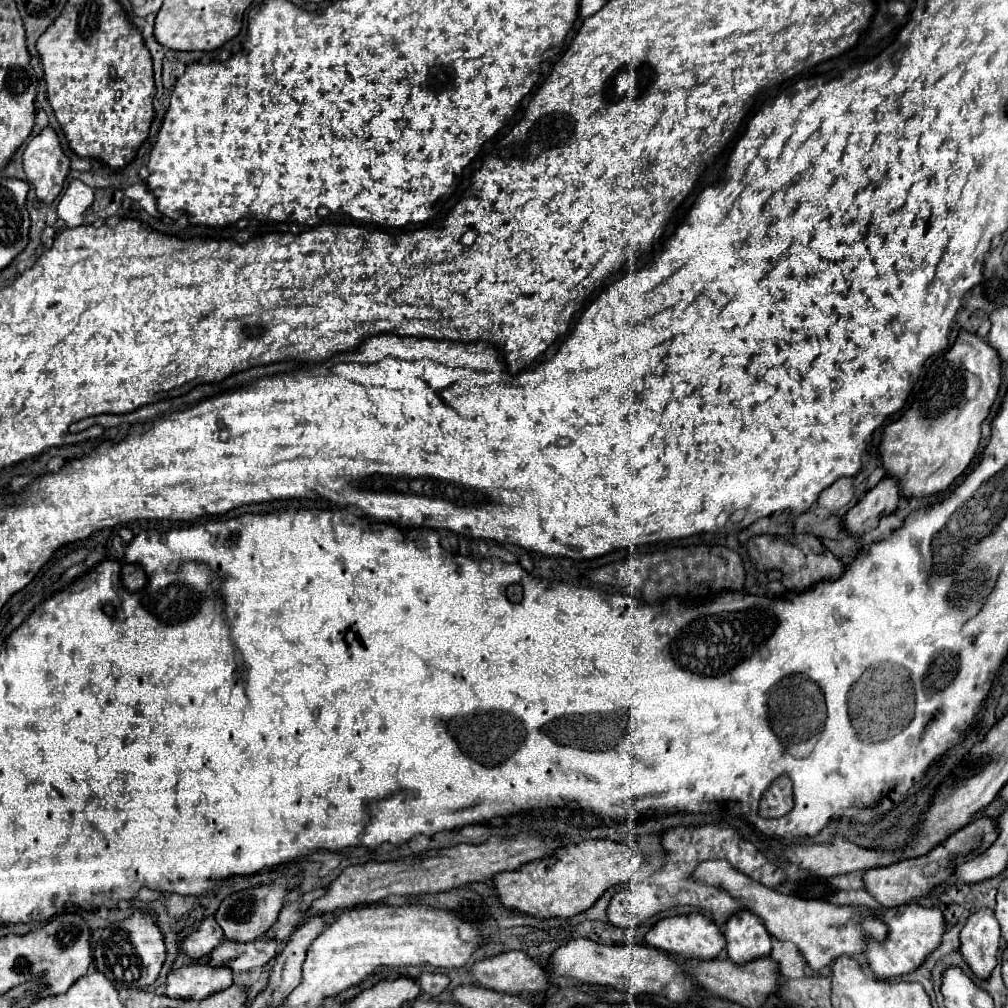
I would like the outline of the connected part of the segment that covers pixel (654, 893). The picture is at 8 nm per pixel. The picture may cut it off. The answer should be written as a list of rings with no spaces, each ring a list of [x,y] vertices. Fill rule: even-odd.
[[[706,825],[706,827],[676,827],[664,833],[662,845],[666,851],[664,863],[658,871],[654,871],[650,877],[642,879],[640,883],[630,883],[622,891],[614,893],[606,907],[608,921],[616,927],[638,927],[642,921],[650,919],[652,915],[676,907],[676,905],[692,905],[698,909],[712,911],[714,921],[718,925],[724,925],[724,921],[736,911],[742,909],[728,893],[722,889],[704,885],[704,883],[694,883],[690,879],[694,867],[704,861],[704,859],[724,859],[724,861],[734,861],[734,867],[738,871],[744,871],[756,881],[766,881],[766,885],[778,885],[780,877],[776,875],[776,865],[770,863],[752,843],[740,839],[740,835],[732,827],[716,827],[716,825]]]

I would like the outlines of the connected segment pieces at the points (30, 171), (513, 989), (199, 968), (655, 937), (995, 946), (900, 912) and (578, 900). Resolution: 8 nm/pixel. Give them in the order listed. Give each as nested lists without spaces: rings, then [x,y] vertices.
[[[44,127],[24,149],[22,167],[28,183],[44,203],[52,203],[64,187],[70,159],[64,155],[58,135],[52,127]]]
[[[504,951],[494,957],[482,957],[470,967],[472,977],[486,989],[500,993],[536,993],[548,987],[544,967],[522,951]]]
[[[194,963],[168,973],[166,995],[174,999],[206,999],[216,991],[232,985],[230,967],[212,967],[210,963]]]
[[[690,913],[690,915],[674,915],[674,917],[664,917],[656,921],[648,933],[644,935],[646,945],[680,955],[684,959],[714,959],[724,951],[724,935],[716,927],[712,919],[706,919],[700,913]]]
[[[992,909],[972,913],[960,933],[960,953],[976,977],[986,979],[996,967],[1000,949],[1000,925]]]
[[[908,903],[904,907],[880,909],[880,911],[872,911],[872,913],[884,921],[884,925],[888,927],[888,933],[882,943],[868,939],[864,957],[868,961],[870,971],[882,981],[894,979],[894,977],[900,977],[900,975],[906,975],[906,973],[918,969],[922,965],[922,961],[940,945],[940,937],[944,933],[944,917],[942,917],[940,909],[936,909],[936,907],[928,909],[918,903]]]
[[[588,839],[576,845],[560,849],[556,855],[526,863],[512,873],[500,873],[494,877],[502,905],[518,909],[536,917],[572,917],[588,907],[610,887],[628,883],[638,863],[646,863],[644,857],[624,843],[608,839]]]

